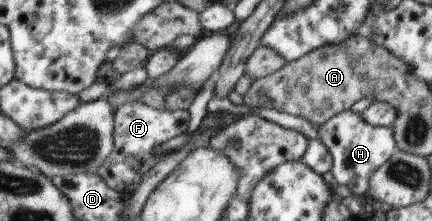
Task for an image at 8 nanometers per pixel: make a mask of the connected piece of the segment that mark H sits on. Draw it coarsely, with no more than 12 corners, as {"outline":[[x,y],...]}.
{"outline":[[352,109],[319,126],[331,174],[353,195],[398,149]]}

